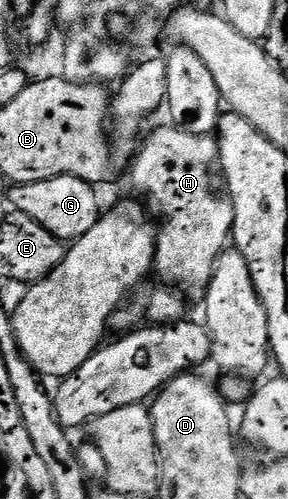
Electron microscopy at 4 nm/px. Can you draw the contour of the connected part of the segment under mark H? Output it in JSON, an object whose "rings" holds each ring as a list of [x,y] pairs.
{"rings":[[[168,126],[169,128],[159,128],[143,145],[139,148],[139,153],[135,156],[135,161],[131,164],[131,184],[140,192],[138,195],[145,201],[146,207],[150,209],[156,217],[160,216],[164,220],[163,228],[158,229],[157,232],[157,268],[158,271],[163,271],[169,279],[172,280],[170,283],[174,285],[176,289],[188,301],[199,300],[199,302],[206,301],[207,291],[209,290],[209,284],[213,278],[213,270],[215,269],[215,263],[221,253],[226,252],[229,247],[229,234],[235,231],[235,211],[233,210],[233,202],[230,196],[224,194],[222,191],[219,192],[215,189],[215,174],[217,178],[217,169],[219,168],[219,141],[214,135],[202,136],[202,131],[199,130],[188,130],[183,126]]]}

